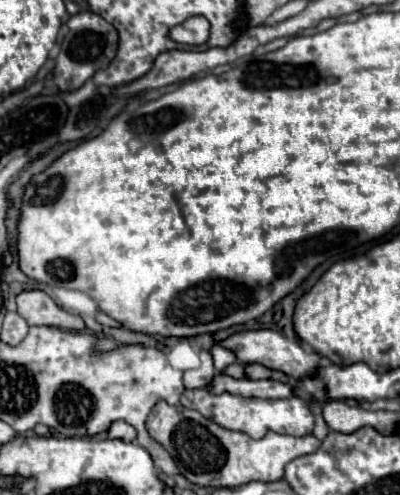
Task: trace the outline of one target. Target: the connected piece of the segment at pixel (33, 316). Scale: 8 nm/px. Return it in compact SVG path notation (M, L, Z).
M22 291L16 295L16 311L26 319L28 325L48 325L62 329L84 329L84 321L80 315L68 313L58 307L50 295L44 291Z

